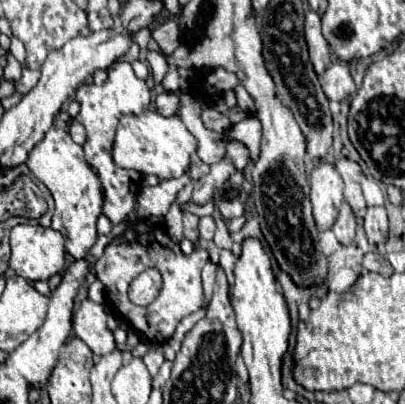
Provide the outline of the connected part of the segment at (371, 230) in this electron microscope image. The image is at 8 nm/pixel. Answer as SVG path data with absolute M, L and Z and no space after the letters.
M368 207L364 213L364 229L370 245L386 243L388 239L388 217L384 207Z

